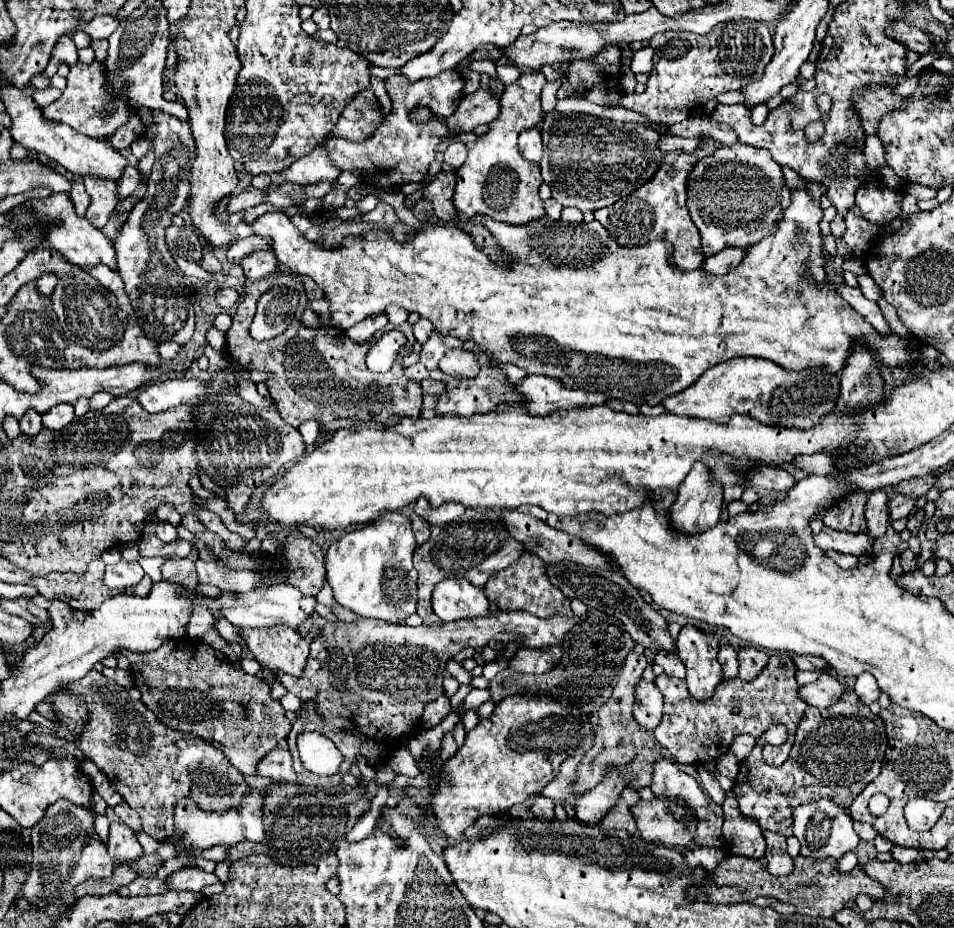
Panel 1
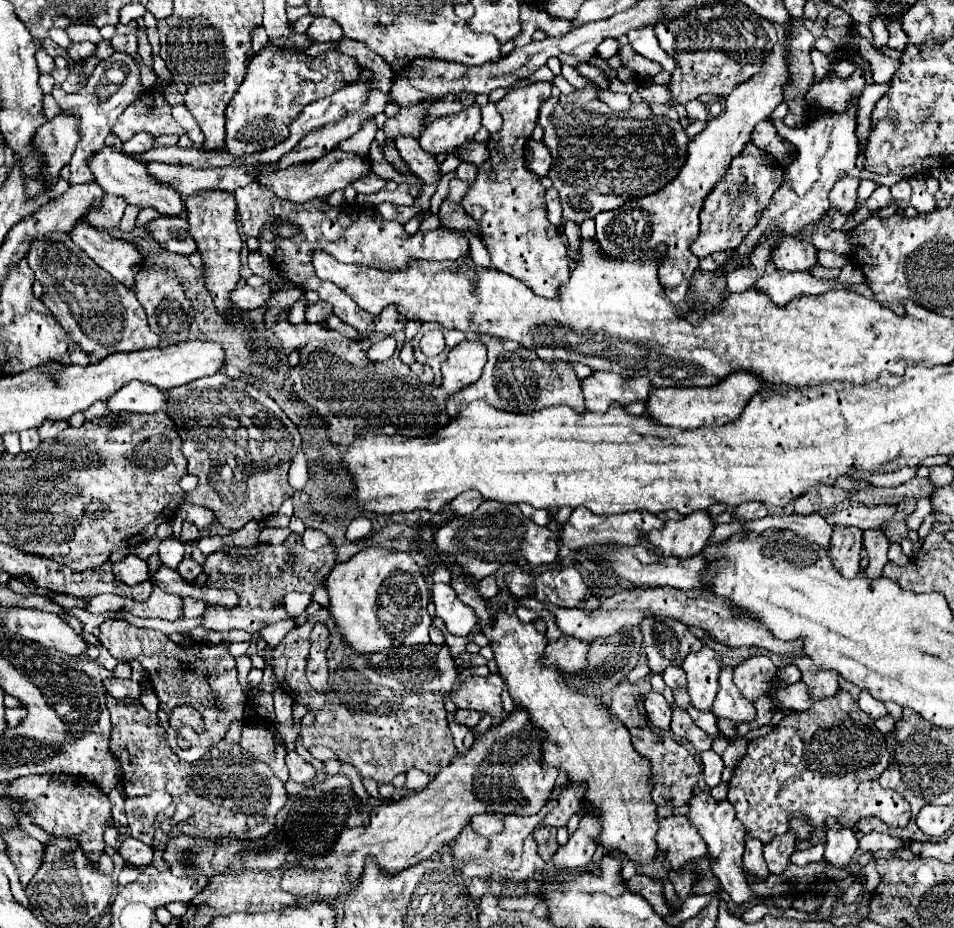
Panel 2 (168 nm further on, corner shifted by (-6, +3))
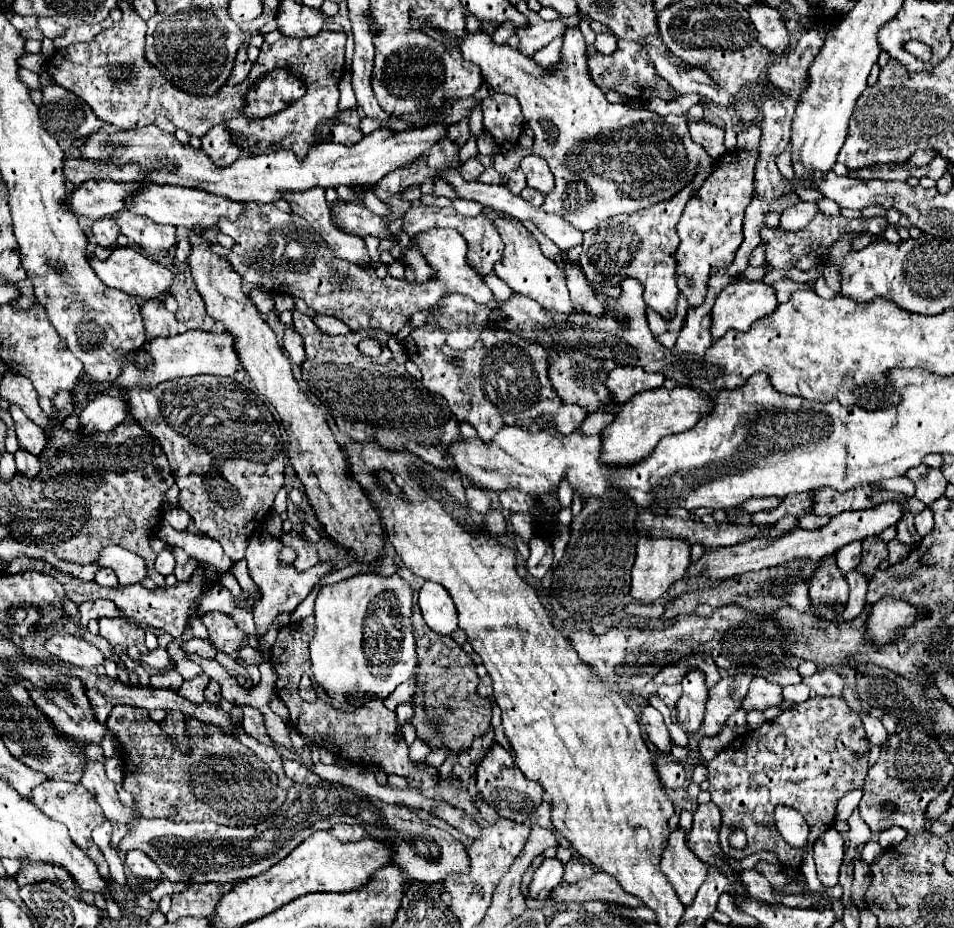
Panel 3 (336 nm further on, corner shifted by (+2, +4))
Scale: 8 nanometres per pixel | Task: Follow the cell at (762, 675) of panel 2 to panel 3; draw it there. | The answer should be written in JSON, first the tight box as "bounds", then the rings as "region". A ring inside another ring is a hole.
{"bounds":[703,673,755,737],"region":[[[751,673],[723,677],[715,687],[709,689],[709,701],[707,701],[707,711],[703,719],[705,735],[713,737],[723,729],[727,717],[741,707],[741,701],[745,699],[753,677],[755,675]]]}

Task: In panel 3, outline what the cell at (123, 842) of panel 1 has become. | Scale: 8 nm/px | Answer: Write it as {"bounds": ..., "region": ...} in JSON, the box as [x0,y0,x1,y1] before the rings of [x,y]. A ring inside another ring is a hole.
{"bounds":[125,851,163,881],"region":[[[127,851],[125,855],[125,865],[133,871],[135,877],[145,879],[145,881],[157,881],[163,879],[159,867],[143,853],[143,851]]]}

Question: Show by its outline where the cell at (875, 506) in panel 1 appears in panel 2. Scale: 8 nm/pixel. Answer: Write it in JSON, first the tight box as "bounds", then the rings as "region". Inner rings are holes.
{"bounds":[863,530,889,580],"region":[[[867,530],[863,536],[865,536],[863,544],[865,544],[865,550],[869,554],[869,566],[865,568],[865,574],[867,574],[867,578],[875,580],[881,576],[883,566],[889,562],[887,560],[889,542],[881,530]]]}

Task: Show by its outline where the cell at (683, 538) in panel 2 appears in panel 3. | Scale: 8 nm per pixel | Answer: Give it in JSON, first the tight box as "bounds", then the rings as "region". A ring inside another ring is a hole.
{"bounds":[631,537,691,603],"region":[[[639,537],[637,541],[637,559],[631,575],[631,597],[639,603],[657,601],[673,581],[683,577],[683,571],[691,563],[691,543],[687,539],[667,539],[667,537]]]}

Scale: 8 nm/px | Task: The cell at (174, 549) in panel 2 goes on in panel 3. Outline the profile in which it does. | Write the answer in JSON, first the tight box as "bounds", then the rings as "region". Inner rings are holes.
{"bounds":[155,549,175,575],"region":[[[163,549],[161,553],[157,553],[157,561],[155,561],[155,569],[161,573],[161,575],[169,575],[173,573],[175,569],[175,559],[173,559],[173,553],[169,549]]]}

